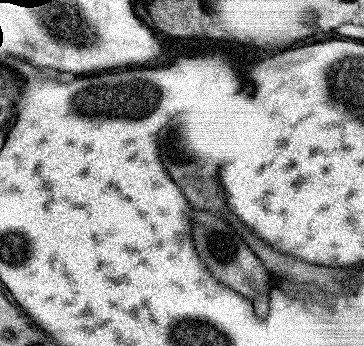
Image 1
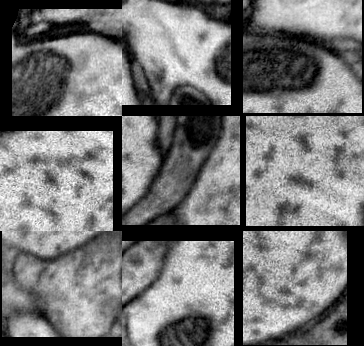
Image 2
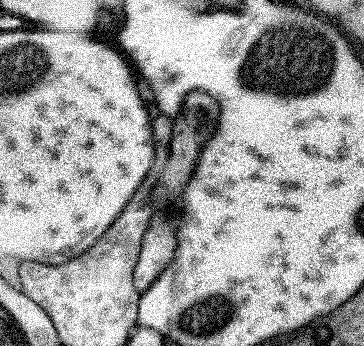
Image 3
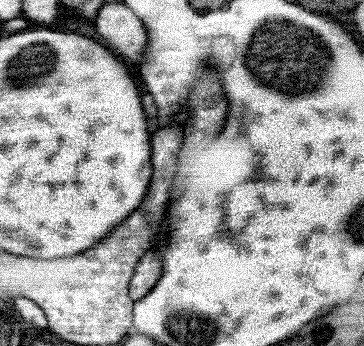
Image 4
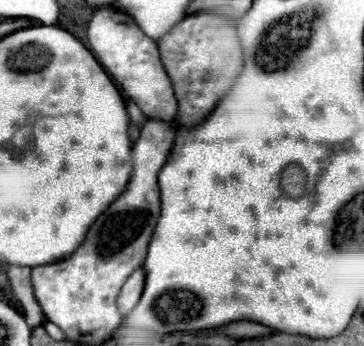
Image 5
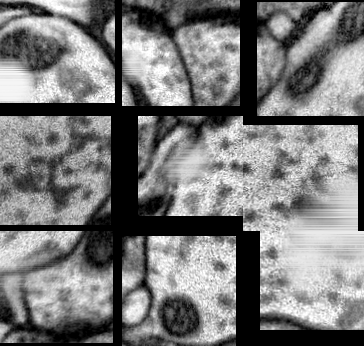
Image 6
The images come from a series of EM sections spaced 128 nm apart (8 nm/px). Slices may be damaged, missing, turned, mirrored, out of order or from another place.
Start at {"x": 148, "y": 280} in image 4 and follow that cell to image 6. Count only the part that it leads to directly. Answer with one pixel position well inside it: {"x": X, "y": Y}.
{"x": 138, "y": 304}

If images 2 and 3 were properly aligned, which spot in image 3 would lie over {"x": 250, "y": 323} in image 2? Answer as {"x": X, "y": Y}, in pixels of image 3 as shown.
{"x": 276, "y": 313}

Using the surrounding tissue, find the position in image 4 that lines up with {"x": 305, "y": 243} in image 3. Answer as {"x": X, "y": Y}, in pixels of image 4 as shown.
{"x": 299, "y": 247}

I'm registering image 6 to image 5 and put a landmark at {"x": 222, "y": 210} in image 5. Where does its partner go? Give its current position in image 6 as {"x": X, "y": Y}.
{"x": 241, "y": 194}

